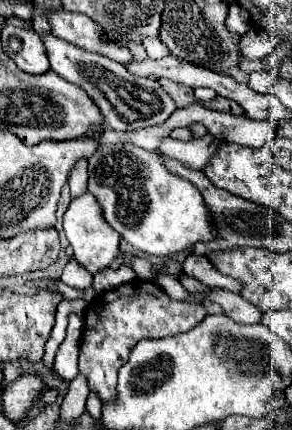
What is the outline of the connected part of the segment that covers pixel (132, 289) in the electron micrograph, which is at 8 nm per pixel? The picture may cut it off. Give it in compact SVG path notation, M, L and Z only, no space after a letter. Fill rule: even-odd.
M135 279L117 289L99 293L87 307L85 333L79 355L79 371L87 377L89 389L97 391L103 401L115 399L117 371L129 359L129 351L141 339L159 339L185 333L207 315L203 305L169 299L153 281Z

